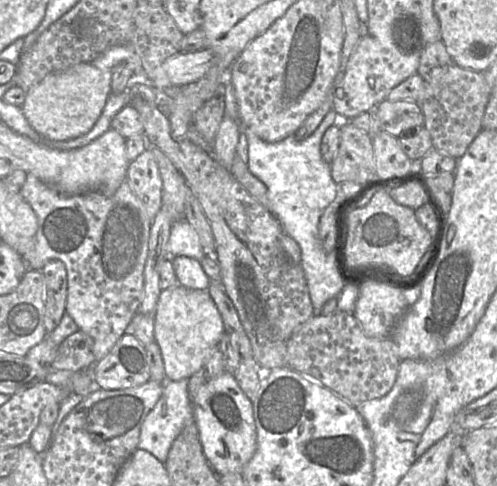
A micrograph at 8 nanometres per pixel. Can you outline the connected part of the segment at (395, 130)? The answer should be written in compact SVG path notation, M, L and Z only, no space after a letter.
M386 99L377 105L377 116L380 130L394 137L400 137L403 132L423 127L424 124L423 112L414 101Z

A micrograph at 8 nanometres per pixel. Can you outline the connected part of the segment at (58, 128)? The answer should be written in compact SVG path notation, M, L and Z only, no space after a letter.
M80 63L66 70L46 75L27 93L21 106L30 126L47 142L69 140L86 134L98 120L111 94L112 71L101 70L93 63Z

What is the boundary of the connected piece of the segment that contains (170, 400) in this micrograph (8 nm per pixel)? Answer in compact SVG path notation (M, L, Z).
M188 379L166 381L160 398L141 425L138 448L148 451L164 464L173 441L192 418L194 408L188 394Z

